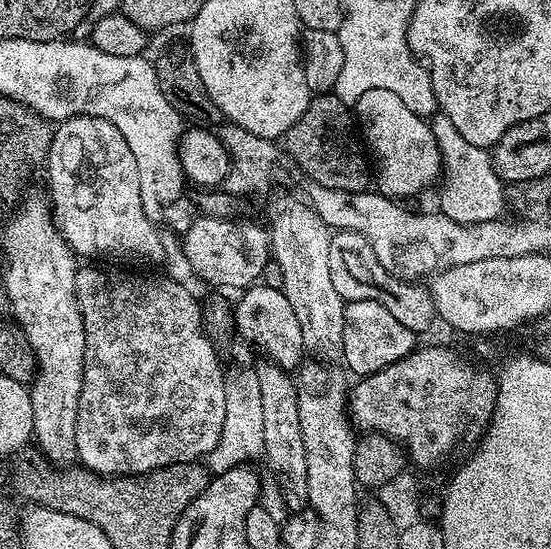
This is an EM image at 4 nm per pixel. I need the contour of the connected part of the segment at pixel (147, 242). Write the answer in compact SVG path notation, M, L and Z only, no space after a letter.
M78 116L77 118L67 118L53 129L52 143L48 149L48 160L46 171L48 170L48 190L50 195L50 205L52 216L56 220L56 227L60 229L60 235L64 237L72 253L84 260L96 260L92 258L149 258L150 261L159 263L164 256L164 238L155 222L149 220L146 212L142 212L142 196L140 195L140 185L138 184L138 164L134 161L134 156L130 152L130 144L122 140L122 132L110 124L110 120L102 120L94 116Z

